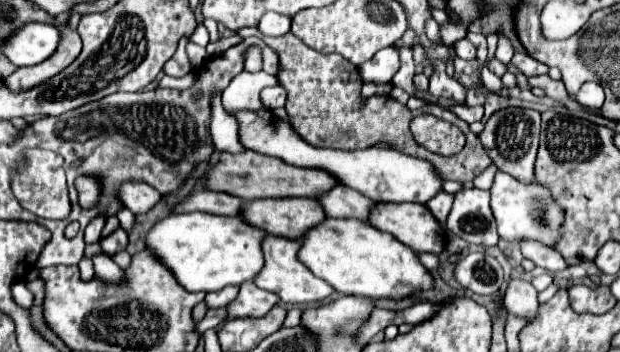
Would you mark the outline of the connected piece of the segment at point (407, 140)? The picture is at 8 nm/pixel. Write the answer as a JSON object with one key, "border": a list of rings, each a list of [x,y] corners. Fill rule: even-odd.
{"border":[[[241,28],[239,35],[243,39],[257,36],[269,48],[273,48],[277,52],[277,56],[279,56],[277,80],[279,80],[281,88],[285,88],[285,92],[287,92],[285,110],[289,114],[289,122],[301,134],[301,138],[305,142],[309,142],[311,146],[337,148],[337,150],[361,150],[361,148],[371,148],[371,146],[377,146],[379,142],[385,142],[399,152],[405,152],[405,154],[411,154],[415,158],[435,164],[435,172],[439,170],[439,176],[443,176],[443,180],[457,180],[457,182],[471,182],[487,166],[491,166],[491,158],[487,158],[487,152],[483,150],[479,138],[469,130],[469,124],[459,120],[457,114],[453,114],[451,110],[439,108],[433,104],[427,104],[419,110],[409,110],[407,106],[399,104],[391,96],[371,96],[371,98],[367,98],[365,104],[361,104],[359,90],[361,90],[363,82],[355,74],[355,72],[359,72],[359,68],[355,64],[349,66],[349,62],[343,60],[339,54],[327,54],[327,56],[319,54],[313,48],[307,48],[291,32],[285,36],[279,36],[279,38],[271,38],[271,36],[261,34],[259,28]],[[423,112],[459,126],[467,136],[465,148],[455,156],[439,156],[439,154],[429,152],[427,148],[419,146],[409,132],[409,122],[417,114],[423,114]]]}

